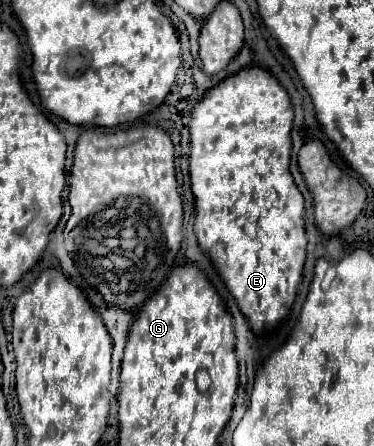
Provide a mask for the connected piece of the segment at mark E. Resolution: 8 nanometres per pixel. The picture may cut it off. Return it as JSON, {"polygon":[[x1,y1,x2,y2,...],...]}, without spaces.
{"polygon":[[261,67,243,69,207,91,193,107,189,121,189,175,197,211,195,235,199,247,211,257,255,335,283,323,295,303,297,287,303,277,307,235,303,227,303,195,289,173,291,125,293,107,287,91]]}

